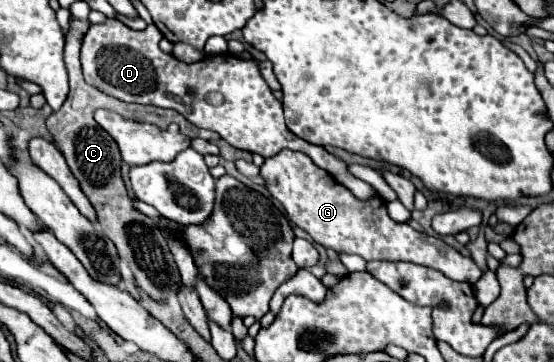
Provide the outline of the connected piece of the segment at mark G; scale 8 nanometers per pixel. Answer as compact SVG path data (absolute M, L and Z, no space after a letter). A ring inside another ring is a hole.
M283 149L277 155L265 159L261 165L261 179L265 181L267 191L285 207L289 221L307 231L315 243L323 245L325 249L333 249L337 253L347 253L347 255L361 255L365 261L371 259L381 259L381 261L409 261L409 263L419 263L425 267L439 269L453 281L469 281L471 285L483 275L481 269L473 263L471 257L463 257L459 251L443 243L439 237L431 237L427 233L419 233L407 223L397 223L389 217L387 213L387 201L381 199L379 195L369 197L367 201L359 201L347 187L339 185L325 169L317 167L305 153Z

